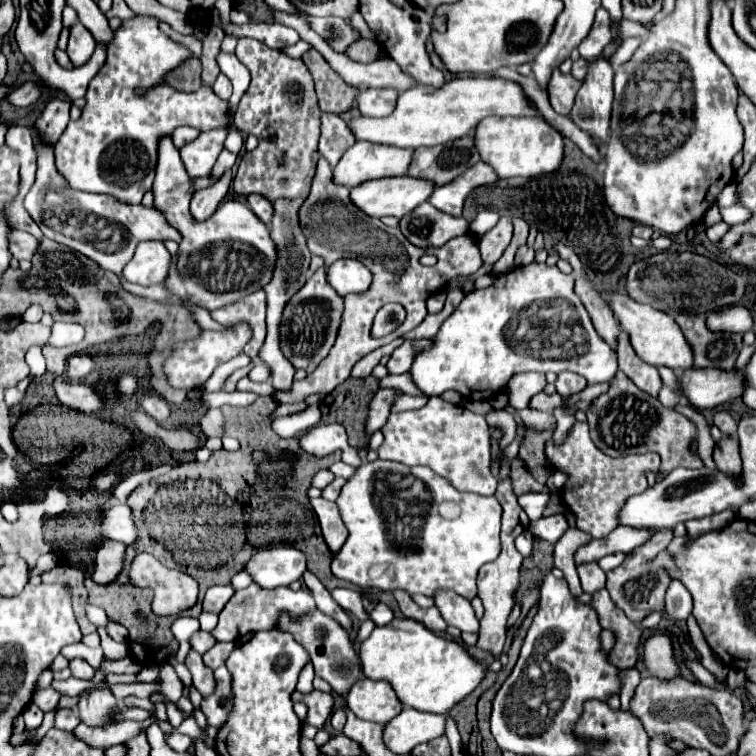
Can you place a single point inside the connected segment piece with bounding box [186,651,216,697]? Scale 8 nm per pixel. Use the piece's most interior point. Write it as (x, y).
(204, 681)

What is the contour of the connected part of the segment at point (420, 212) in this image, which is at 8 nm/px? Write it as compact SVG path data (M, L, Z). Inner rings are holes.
M422 203L400 219L400 229L410 243L426 249L442 247L450 239L468 233L470 223L464 217L452 217L438 211L432 203Z

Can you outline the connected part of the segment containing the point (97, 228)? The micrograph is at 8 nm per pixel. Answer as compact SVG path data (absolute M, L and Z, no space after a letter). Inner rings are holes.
M38 147L38 173L36 183L32 185L30 193L24 199L26 211L36 219L42 233L58 241L88 259L92 259L100 269L112 271L120 277L126 289L128 283L122 279L124 265L132 259L134 249L140 241L182 241L182 235L178 229L174 229L164 213L156 207L144 207L142 203L130 205L122 203L112 195L94 195L94 193L82 193L68 187L68 181L58 173L54 165L54 151L50 147Z

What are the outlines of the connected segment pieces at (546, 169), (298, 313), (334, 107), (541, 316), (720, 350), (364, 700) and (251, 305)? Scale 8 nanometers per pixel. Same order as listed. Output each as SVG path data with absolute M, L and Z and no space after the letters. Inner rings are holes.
M492 117L476 127L476 147L480 147L482 161L492 163L500 179L506 177L538 177L558 171L564 161L562 135L550 127L542 117Z
M326 265L320 267L306 285L288 299L282 323L280 323L280 349L288 357L288 361L294 365L294 369L304 369L312 373L320 361L328 355L332 349L338 327L342 323L342 311L344 311L344 297L340 297L330 283L326 281Z
M310 49L302 59L308 63L308 69L312 71L320 111L336 115L350 111L356 103L358 89L348 85L316 49Z
M530 263L498 275L486 289L470 291L440 327L438 335L434 337L436 347L432 347L428 355L416 357L410 371L414 383L430 397L452 389L470 401L482 401L504 391L510 377L520 371L574 371L584 375L588 383L610 381L618 371L618 355L596 333L582 301L574 293L572 283L574 277L564 275L558 267Z
M680 315L676 317L676 321L680 323L688 343L692 343L696 367L720 367L720 369L734 367L736 357L742 349L740 333L710 331L706 327L704 315Z
M366 677L352 687L346 701L356 717L384 725L404 709L388 681L372 681Z
M256 291L248 295L248 299L242 299L240 303L234 303L232 307L212 311L212 319L216 319L222 325L226 325L226 321L248 321L252 329L252 339L246 343L244 353L250 355L254 362L258 359L258 352L266 339L266 295L264 291Z

